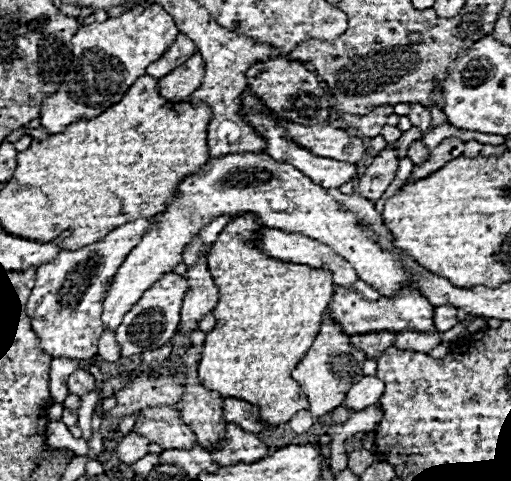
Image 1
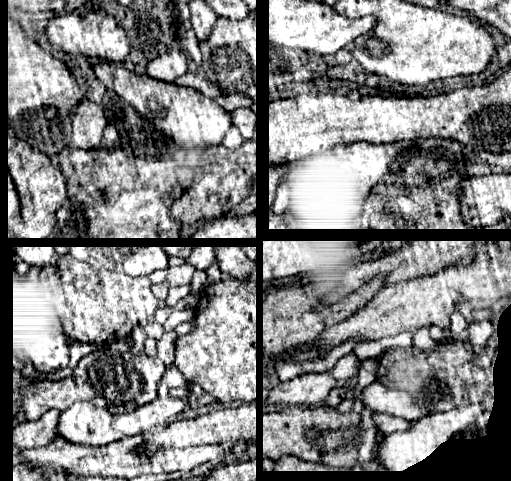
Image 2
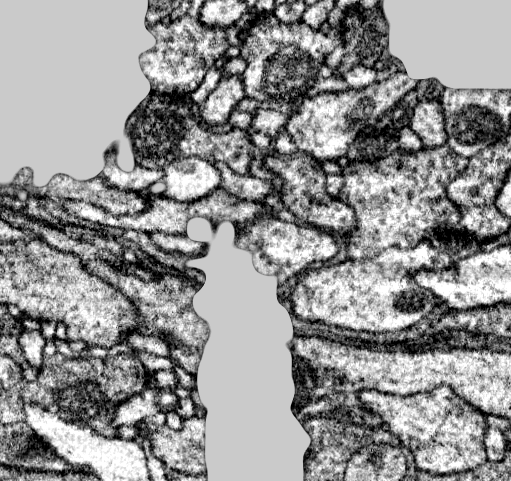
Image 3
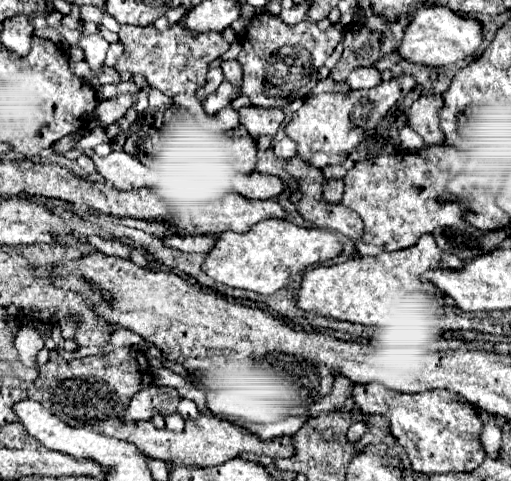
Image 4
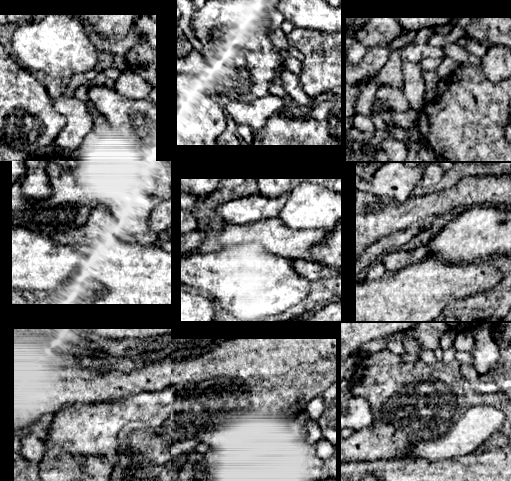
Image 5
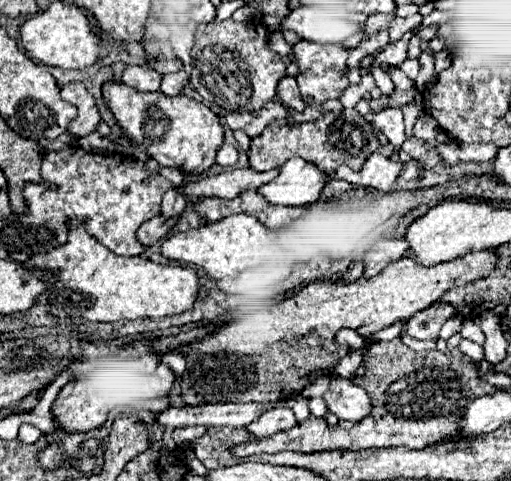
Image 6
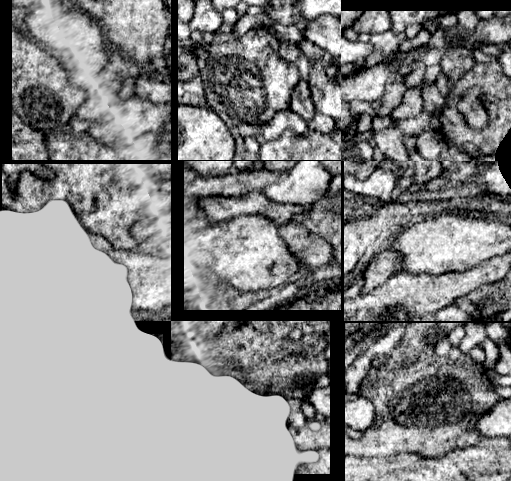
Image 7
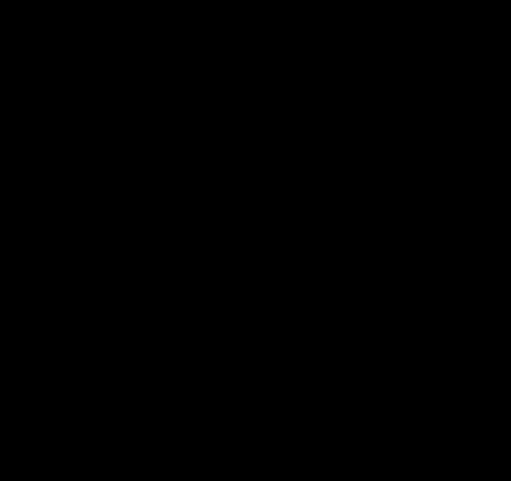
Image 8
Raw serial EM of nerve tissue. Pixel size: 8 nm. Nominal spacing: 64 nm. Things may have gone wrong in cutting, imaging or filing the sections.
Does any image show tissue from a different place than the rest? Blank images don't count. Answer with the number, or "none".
1

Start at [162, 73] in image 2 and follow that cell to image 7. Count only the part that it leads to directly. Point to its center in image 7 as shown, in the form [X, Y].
[157, 92]

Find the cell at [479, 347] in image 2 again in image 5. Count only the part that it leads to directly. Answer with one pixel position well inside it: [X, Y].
[484, 355]

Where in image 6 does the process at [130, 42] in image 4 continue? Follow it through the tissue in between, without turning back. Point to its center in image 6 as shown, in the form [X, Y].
[322, 67]

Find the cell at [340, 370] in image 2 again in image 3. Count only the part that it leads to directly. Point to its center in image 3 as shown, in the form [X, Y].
[185, 380]

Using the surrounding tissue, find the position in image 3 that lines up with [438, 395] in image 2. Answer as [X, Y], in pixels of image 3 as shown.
[79, 405]

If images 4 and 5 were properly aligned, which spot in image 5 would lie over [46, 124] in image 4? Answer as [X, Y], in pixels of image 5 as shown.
[465, 148]

